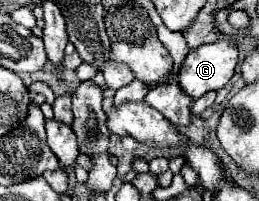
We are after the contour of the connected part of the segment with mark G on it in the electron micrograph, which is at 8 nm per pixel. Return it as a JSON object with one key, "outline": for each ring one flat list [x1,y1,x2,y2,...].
{"outline":[[233,41,205,43,185,57,179,71,179,85,193,99,199,99,207,91,219,91,233,77,237,59,239,51]]}

